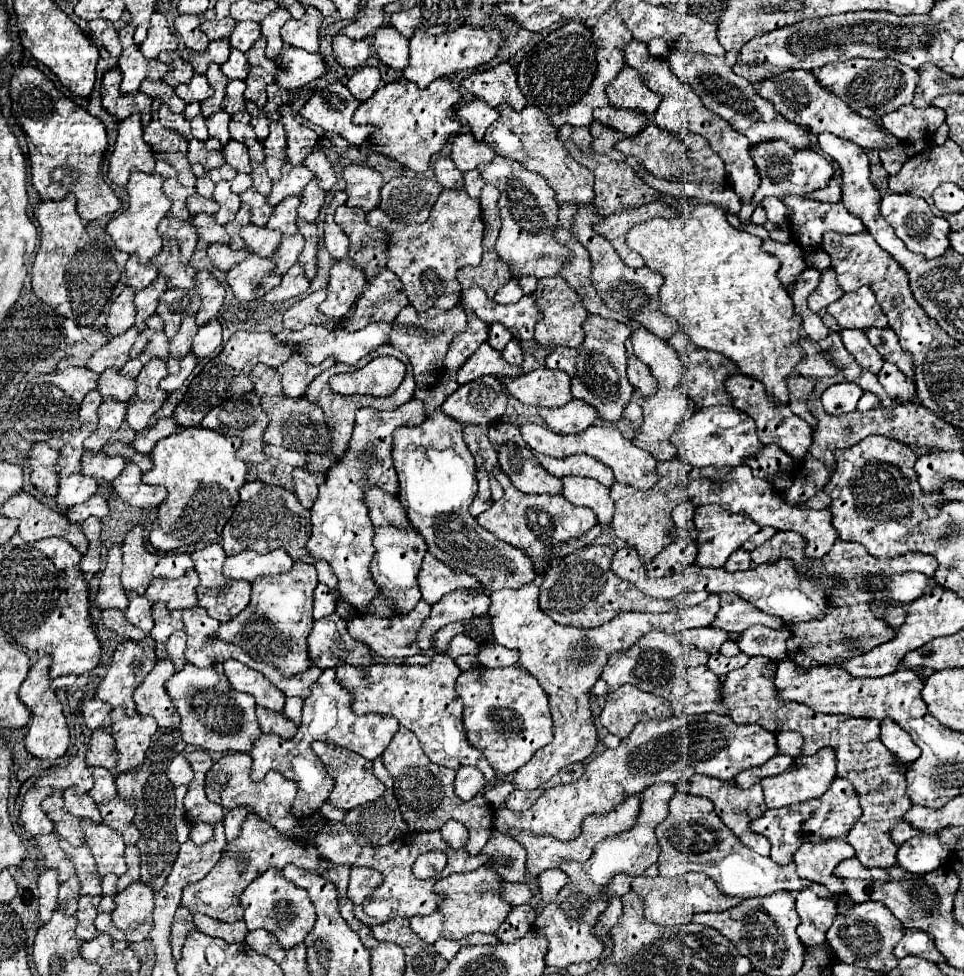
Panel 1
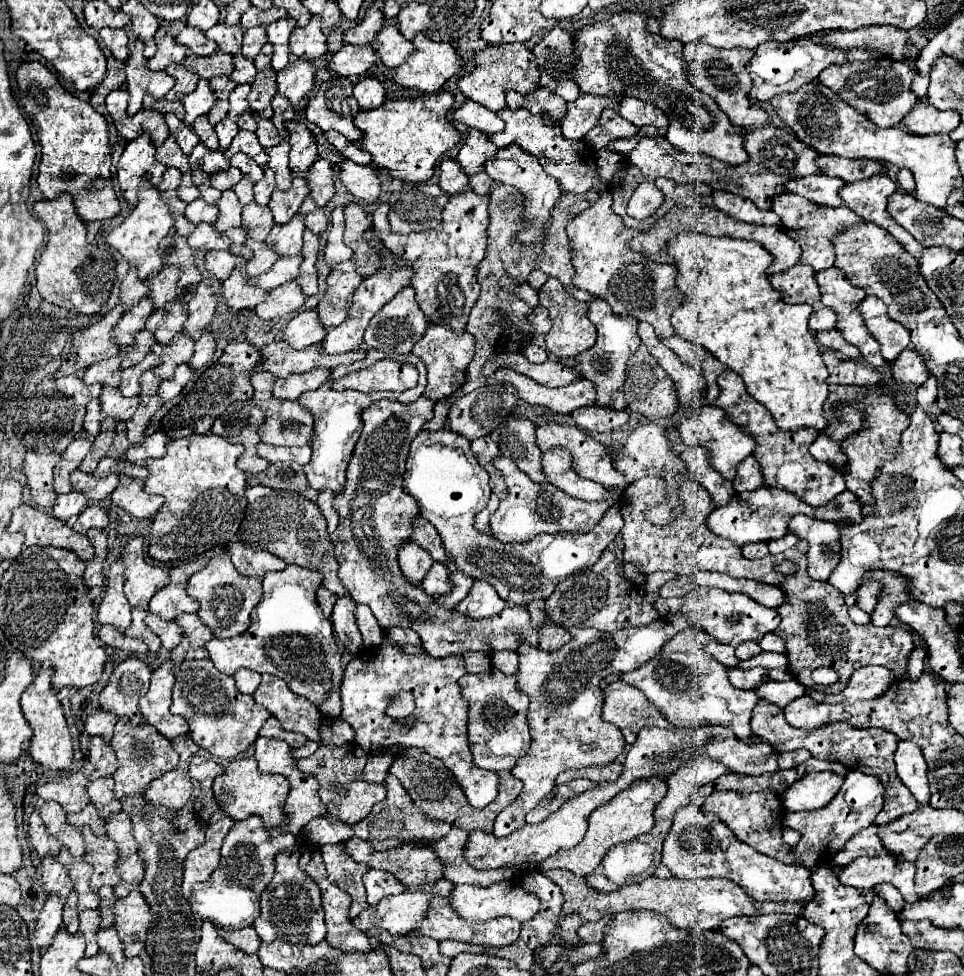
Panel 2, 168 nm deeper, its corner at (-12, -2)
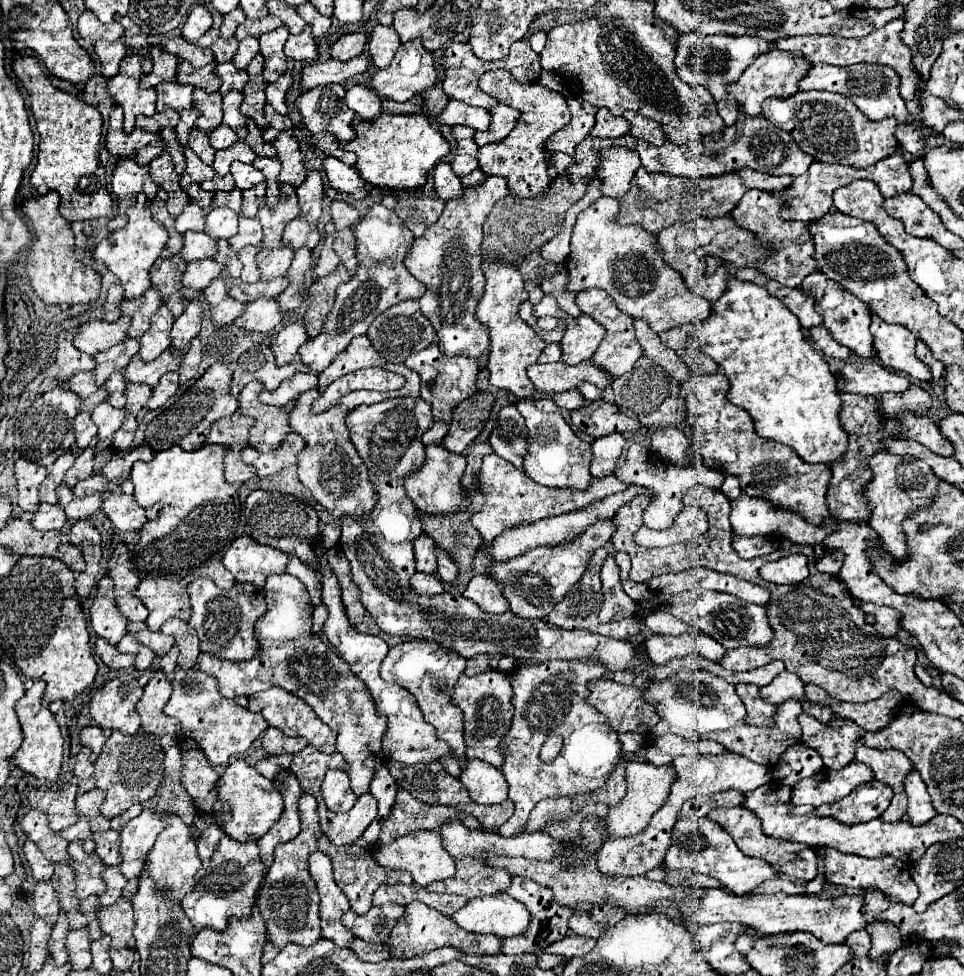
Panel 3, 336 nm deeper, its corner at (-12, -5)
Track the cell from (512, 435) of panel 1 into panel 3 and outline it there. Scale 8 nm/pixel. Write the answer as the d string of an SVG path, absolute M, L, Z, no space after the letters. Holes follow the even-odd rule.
M610 434L592 440L592 464L590 474L592 478L606 478L614 474L618 458L626 448L626 438L622 434Z

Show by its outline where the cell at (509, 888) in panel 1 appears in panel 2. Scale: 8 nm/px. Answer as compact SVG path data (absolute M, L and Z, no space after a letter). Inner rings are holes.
M500 881L494 883L490 887L478 887L478 885L456 885L454 891L450 893L450 907L466 921L474 921L474 923L482 923L482 921L490 921L490 919L498 919L498 917L512 917L520 923L532 919L538 911L538 897L526 893L520 885L512 883L512 881Z

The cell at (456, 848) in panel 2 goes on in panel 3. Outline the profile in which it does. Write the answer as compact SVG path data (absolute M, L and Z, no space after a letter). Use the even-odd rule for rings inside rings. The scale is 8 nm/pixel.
M422 830L422 832L408 834L408 836L400 836L398 840L394 840L388 846L374 846L370 850L370 854L382 866L388 866L388 868L394 868L394 870L408 870L412 874L414 882L420 884L420 886L428 886L432 882L446 880L446 878L452 878L456 874L454 858L444 850L442 836L438 832Z

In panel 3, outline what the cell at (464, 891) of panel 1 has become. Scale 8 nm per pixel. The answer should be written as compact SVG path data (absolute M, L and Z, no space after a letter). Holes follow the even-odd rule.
M412 902L406 906L404 920L400 920L392 928L386 946L392 950L392 958L410 958L440 946L454 946L466 954L498 954L502 952L502 940L504 940L502 936L494 936L494 934L466 932L464 928L458 928L458 924L454 924L454 920L446 918L442 912L426 906L424 902Z

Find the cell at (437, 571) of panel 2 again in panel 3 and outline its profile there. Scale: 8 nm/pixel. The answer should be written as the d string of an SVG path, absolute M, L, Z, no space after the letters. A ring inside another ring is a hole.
M416 572L412 576L412 588L418 594L426 594L426 596L434 596L434 594L444 592L442 582L434 574L420 574L420 572Z

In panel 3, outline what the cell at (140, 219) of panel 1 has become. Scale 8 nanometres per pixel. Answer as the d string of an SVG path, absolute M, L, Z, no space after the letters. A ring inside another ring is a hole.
M140 198L136 202L136 206L130 208L130 212L128 212L128 224L120 230L112 232L108 238L104 238L96 246L94 258L104 262L108 266L108 270L118 276L118 282L124 284L126 298L136 298L136 296L142 296L152 286L148 274L150 274L154 260L160 256L162 248L166 246L166 242L168 242L166 228L152 218L152 212L146 204L146 198Z

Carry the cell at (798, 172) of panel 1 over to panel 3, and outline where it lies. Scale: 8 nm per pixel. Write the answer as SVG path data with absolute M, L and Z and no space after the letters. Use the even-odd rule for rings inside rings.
M746 116L744 120L738 120L732 126L724 128L724 136L720 140L706 138L704 142L686 142L686 144L674 144L664 142L662 146L654 146L650 142L640 140L640 144L634 148L640 154L642 166L646 172L662 172L672 176L684 176L684 178L704 178L704 176L722 176L730 172L738 172L738 168L750 168L756 172L766 174L790 174L800 176L808 170L808 166L814 162L812 156L802 152L798 144L792 140L788 132L782 128L776 128L766 118Z

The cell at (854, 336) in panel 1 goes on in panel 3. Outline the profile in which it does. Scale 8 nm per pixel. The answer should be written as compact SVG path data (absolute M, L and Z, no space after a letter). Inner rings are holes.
M822 272L808 274L806 280L802 282L802 288L806 292L810 292L810 288L814 290L810 294L816 298L816 312L824 318L824 326L832 332L832 336L838 344L848 346L854 354L858 354L862 358L872 358L874 356L872 336L870 336L870 330L868 330L868 326L870 326L870 308L868 308L868 304L864 304L862 300L852 296L848 290L844 290L838 282L830 280Z

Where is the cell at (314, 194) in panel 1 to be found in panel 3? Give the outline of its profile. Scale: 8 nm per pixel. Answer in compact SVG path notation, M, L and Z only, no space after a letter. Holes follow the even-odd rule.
M302 214L296 216L284 230L284 236L282 236L282 244L290 244L292 248L314 248L318 242L320 242L320 232L318 232L318 226L316 224L310 224Z

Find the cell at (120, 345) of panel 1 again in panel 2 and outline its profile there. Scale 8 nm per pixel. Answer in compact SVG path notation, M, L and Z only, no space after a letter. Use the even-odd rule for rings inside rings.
M116 355L112 359L106 359L106 361L98 361L94 363L92 367L86 369L82 381L84 385L94 385L94 383L100 383L100 385L110 385L110 387L118 387L120 385L120 361L122 361L122 355Z

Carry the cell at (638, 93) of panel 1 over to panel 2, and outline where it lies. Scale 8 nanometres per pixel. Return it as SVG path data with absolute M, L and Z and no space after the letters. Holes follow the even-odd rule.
M632 97L622 99L620 101L620 115L626 121L634 123L636 127L652 125L656 129L662 129L662 133L666 133L666 129L668 129L668 117L652 103L644 103L640 99L632 99Z

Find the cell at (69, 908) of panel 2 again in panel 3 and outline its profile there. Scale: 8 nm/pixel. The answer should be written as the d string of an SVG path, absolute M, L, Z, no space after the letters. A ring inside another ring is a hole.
M60 910L60 916L58 916L58 920L56 920L56 924L54 924L54 930L52 930L52 940L64 940L64 938L68 936L68 932L70 932L68 916L64 916L64 914L66 914L66 912Z

